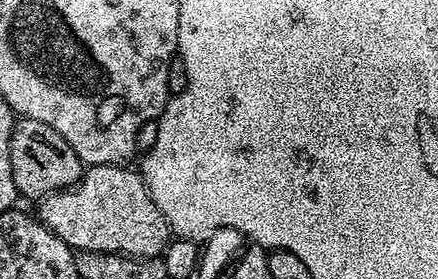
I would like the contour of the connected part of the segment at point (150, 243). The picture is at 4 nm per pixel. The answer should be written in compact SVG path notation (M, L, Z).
M126 165L91 166L74 186L57 191L54 195L47 195L41 200L37 204L37 219L75 252L101 251L136 259L158 259L169 245L172 232L160 209L156 209L156 201L152 201L141 174L137 170L129 171L128 168Z

